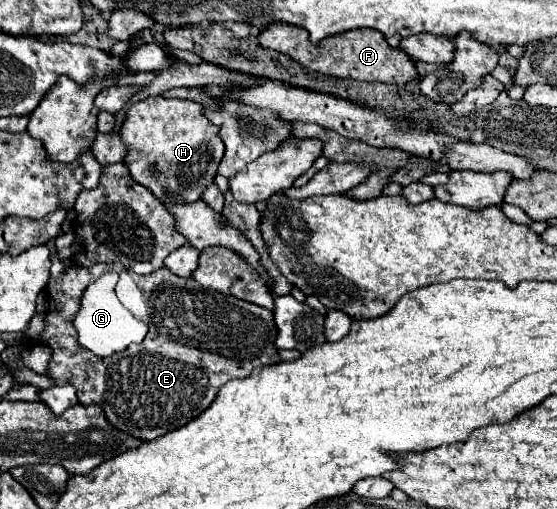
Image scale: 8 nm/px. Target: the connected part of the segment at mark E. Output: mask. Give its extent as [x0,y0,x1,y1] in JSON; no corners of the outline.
[37,263,281,441]

